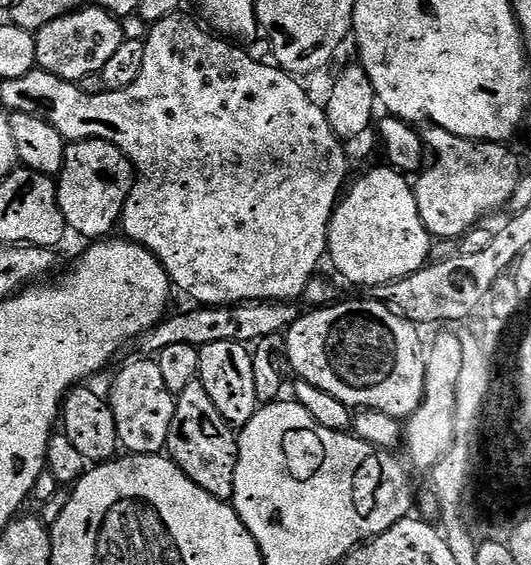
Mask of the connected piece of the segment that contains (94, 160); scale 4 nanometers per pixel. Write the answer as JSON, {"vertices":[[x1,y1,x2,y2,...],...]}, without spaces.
{"vertices":[[76,140,66,145,63,154,63,169,57,177,59,190,59,205,63,216,67,219,68,229,79,236,91,236,87,238,107,238,116,231,123,215,123,208,131,196,131,190,135,186,135,170,124,152,117,146,113,146,104,140]]}

